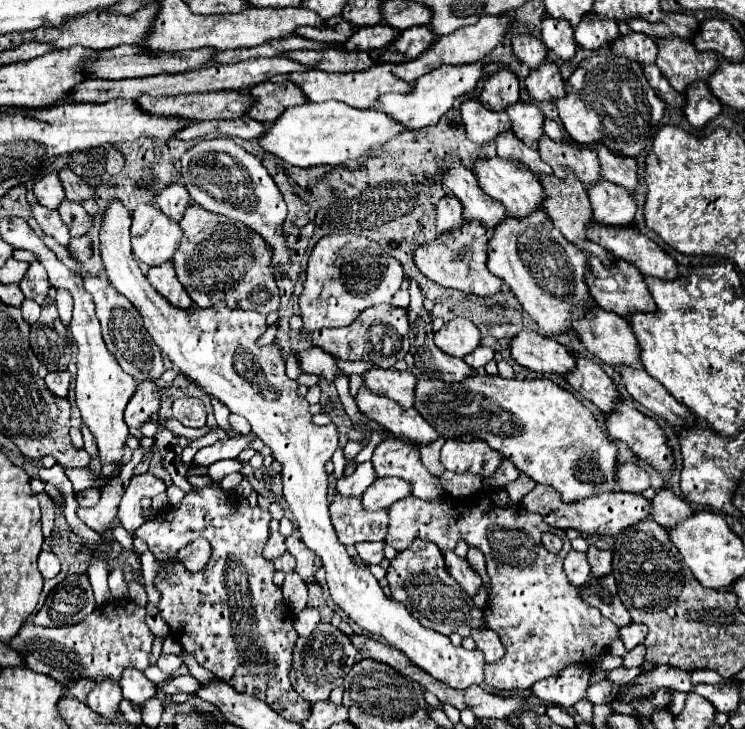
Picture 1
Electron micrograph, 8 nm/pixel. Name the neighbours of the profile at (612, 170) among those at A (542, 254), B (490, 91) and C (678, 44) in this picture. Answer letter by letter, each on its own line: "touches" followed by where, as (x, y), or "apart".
A: apart
B: apart
C: apart

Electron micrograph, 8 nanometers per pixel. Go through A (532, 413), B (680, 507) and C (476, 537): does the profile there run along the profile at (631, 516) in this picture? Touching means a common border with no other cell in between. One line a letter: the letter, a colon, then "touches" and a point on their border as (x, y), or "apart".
A: touches (573, 500)
B: touches (650, 509)
C: touches (537, 513)

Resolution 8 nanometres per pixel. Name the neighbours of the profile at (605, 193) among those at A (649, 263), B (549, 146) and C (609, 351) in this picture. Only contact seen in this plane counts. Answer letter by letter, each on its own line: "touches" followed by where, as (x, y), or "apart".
A: touches (612, 225)
B: touches (594, 184)
C: apart

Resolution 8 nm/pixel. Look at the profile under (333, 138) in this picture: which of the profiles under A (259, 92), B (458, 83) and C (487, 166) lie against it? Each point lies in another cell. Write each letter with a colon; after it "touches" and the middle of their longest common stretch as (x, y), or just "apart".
A: touches (284, 111)
B: touches (392, 117)
C: apart

